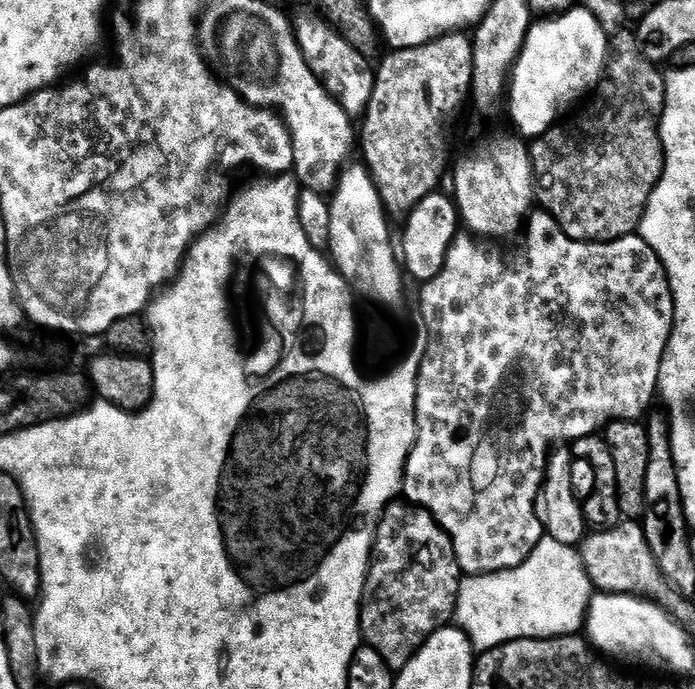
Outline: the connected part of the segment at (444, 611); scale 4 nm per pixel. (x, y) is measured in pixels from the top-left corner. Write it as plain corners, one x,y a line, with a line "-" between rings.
393,502
384,510
376,529
374,555
364,583
364,600
360,603
360,634
363,643
373,648
389,668
405,668
422,645
453,619
456,596
460,592
462,573
456,563
452,539
424,508
407,502

